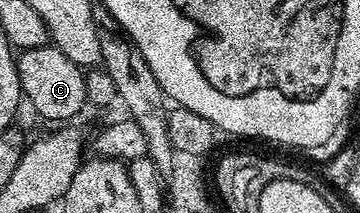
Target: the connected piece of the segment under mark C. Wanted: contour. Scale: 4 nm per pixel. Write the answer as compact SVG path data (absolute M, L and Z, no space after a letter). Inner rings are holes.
M52 43L34 49L22 49L16 54L17 74L24 98L45 119L65 123L67 119L79 114L86 108L87 97L84 70L71 63L63 51L59 51Z

